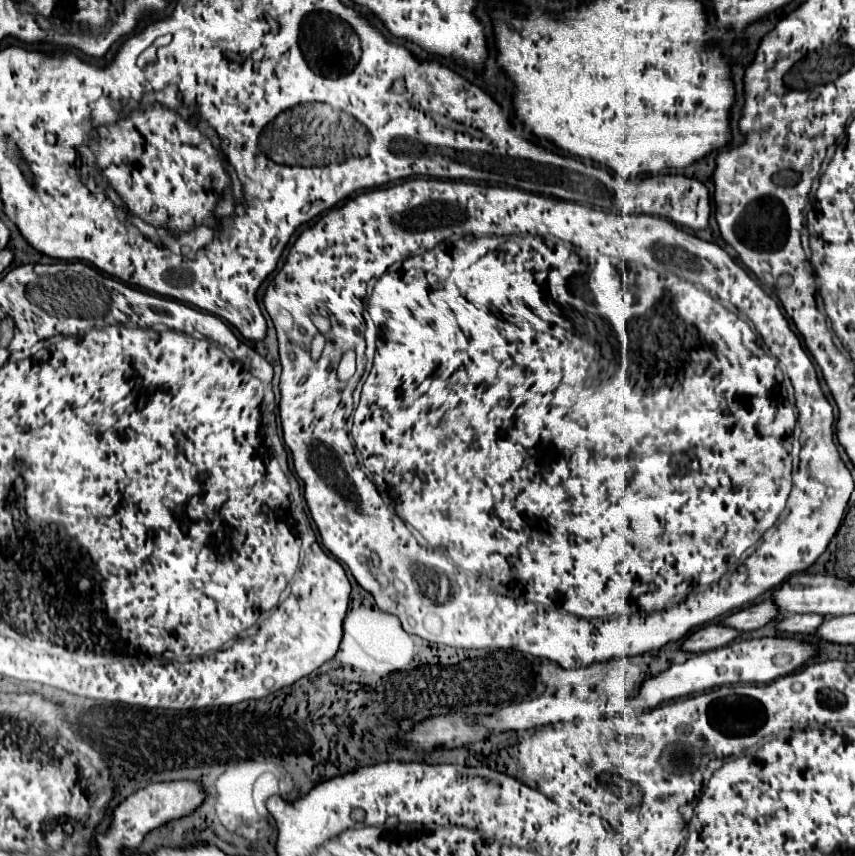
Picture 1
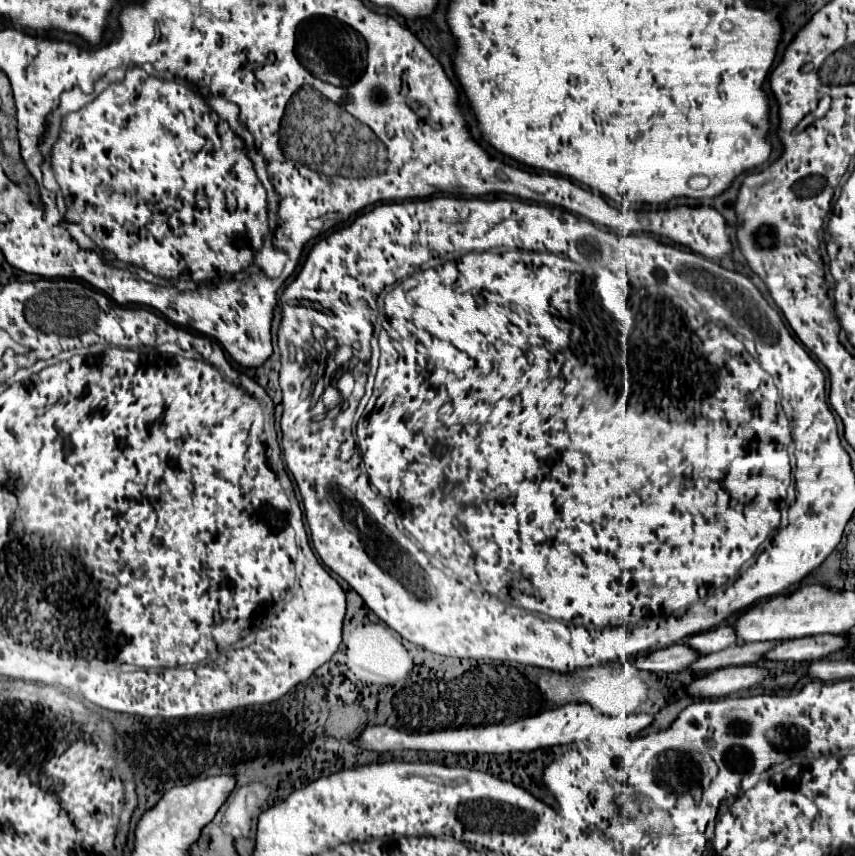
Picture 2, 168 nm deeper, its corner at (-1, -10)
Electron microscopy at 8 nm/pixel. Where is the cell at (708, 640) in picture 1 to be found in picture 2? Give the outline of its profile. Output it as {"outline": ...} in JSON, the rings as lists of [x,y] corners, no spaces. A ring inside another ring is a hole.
{"outline":[[[673,644],[661,650],[655,650],[651,654],[641,654],[633,660],[633,666],[637,670],[647,670],[647,672],[681,672],[685,670],[697,656],[691,648],[685,644]]]}

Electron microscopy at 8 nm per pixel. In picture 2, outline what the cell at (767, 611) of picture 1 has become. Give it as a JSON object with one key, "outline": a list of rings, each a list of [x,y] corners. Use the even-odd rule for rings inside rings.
{"outline":[[[721,624],[717,628],[711,628],[707,632],[699,632],[691,638],[685,640],[685,644],[689,648],[693,648],[697,654],[711,654],[711,652],[719,652],[727,646],[733,646],[735,642],[735,630],[731,628],[731,624]]]}

